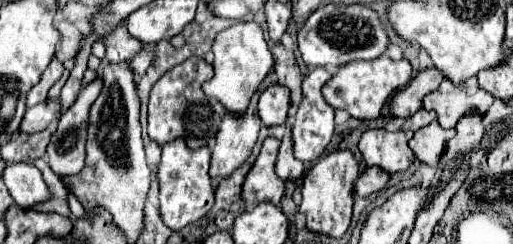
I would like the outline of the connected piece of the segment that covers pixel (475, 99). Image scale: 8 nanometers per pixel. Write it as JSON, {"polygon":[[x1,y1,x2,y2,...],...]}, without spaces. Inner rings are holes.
{"polygon":[[476,77,468,79,464,85,452,85,452,81,444,79,436,91,424,97,424,109,434,111,444,129,454,129,460,117,472,111,486,115,492,101,492,95,478,87]]}

